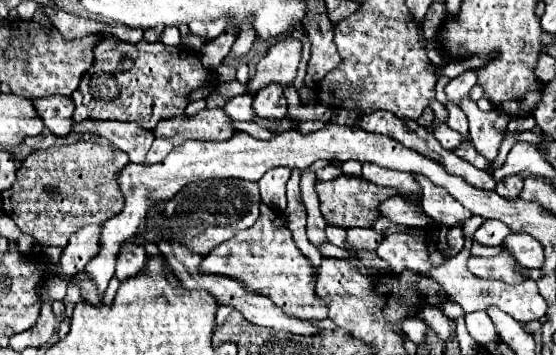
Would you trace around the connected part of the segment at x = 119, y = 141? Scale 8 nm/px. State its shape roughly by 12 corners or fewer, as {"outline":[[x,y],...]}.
{"outline":[[81,120],[75,132],[99,138],[145,162],[155,136],[135,122]]}

